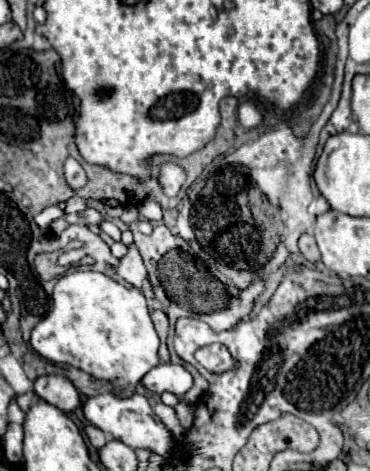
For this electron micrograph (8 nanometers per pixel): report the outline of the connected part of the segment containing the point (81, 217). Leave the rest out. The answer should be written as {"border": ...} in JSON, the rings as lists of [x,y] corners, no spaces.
{"border":[[[86,208],[84,212],[78,212],[78,214],[66,214],[64,220],[68,224],[84,224],[84,226],[90,226],[90,224],[104,222],[104,216],[98,210],[94,210],[94,208]]]}

